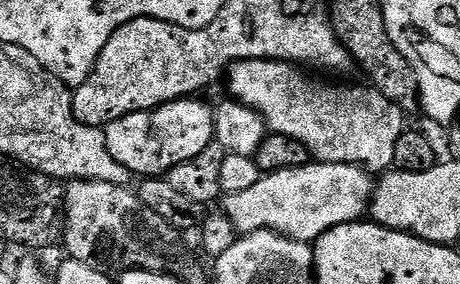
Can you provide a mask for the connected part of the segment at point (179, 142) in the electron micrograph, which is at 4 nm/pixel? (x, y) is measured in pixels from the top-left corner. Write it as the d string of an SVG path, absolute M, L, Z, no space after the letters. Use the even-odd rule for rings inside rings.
M203 99L170 101L156 109L125 115L105 126L103 144L111 158L131 174L143 179L162 178L177 166L200 157L205 150L212 148L215 115L212 106L199 100Z

